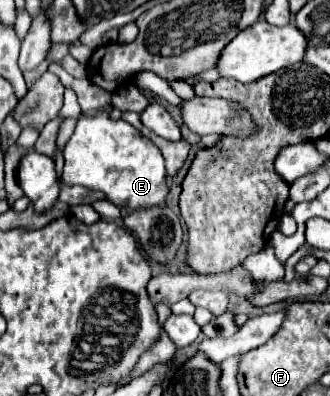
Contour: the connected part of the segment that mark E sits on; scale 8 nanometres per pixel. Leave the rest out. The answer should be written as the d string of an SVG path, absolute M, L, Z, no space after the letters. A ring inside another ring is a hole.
M108 114L78 120L72 138L64 146L64 160L62 182L66 186L80 184L90 190L98 190L120 208L154 208L164 204L170 192L160 150L150 140L146 146L144 136L134 126L124 120L114 122Z

